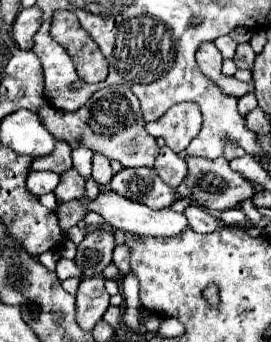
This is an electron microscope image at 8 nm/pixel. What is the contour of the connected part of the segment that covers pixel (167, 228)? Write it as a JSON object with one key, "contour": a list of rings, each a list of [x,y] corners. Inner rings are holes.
{"contour":[[[99,192],[97,198],[89,200],[87,196],[79,198],[87,212],[95,212],[99,214],[107,224],[111,224],[115,230],[125,230],[125,232],[133,232],[133,234],[139,234],[139,236],[177,236],[181,230],[185,230],[189,224],[187,224],[187,218],[183,214],[177,214],[173,212],[171,208],[165,208],[165,210],[151,210],[151,208],[145,208],[145,204],[137,204],[133,200],[127,200],[115,192]]]}

